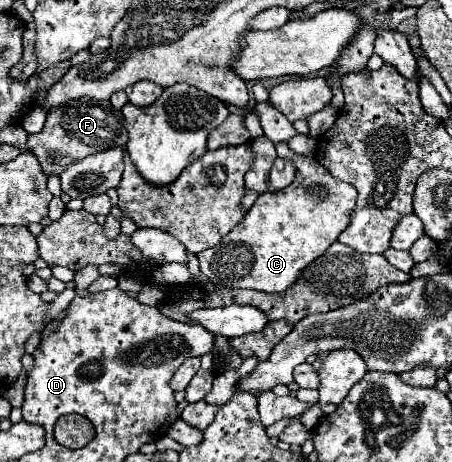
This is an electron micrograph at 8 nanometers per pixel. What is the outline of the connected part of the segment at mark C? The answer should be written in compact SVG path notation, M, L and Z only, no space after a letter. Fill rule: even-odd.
M287 143L275 147L278 157L291 160L297 168L293 184L273 194L261 194L243 222L239 222L217 246L197 254L201 272L217 288L283 292L349 224L357 200L355 188L331 176L313 156L299 156Z

